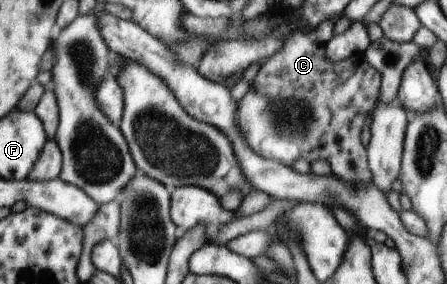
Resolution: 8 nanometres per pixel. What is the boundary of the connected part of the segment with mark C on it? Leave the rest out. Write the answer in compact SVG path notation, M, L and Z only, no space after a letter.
M290 31L282 47L259 67L250 83L250 89L236 102L236 125L246 145L260 157L291 166L298 159L324 159L328 161L332 175L346 183L371 183L369 167L366 167L364 147L360 143L360 127L368 109L380 97L380 72L363 55L354 54L340 61L326 61L323 45L314 43L310 34Z

